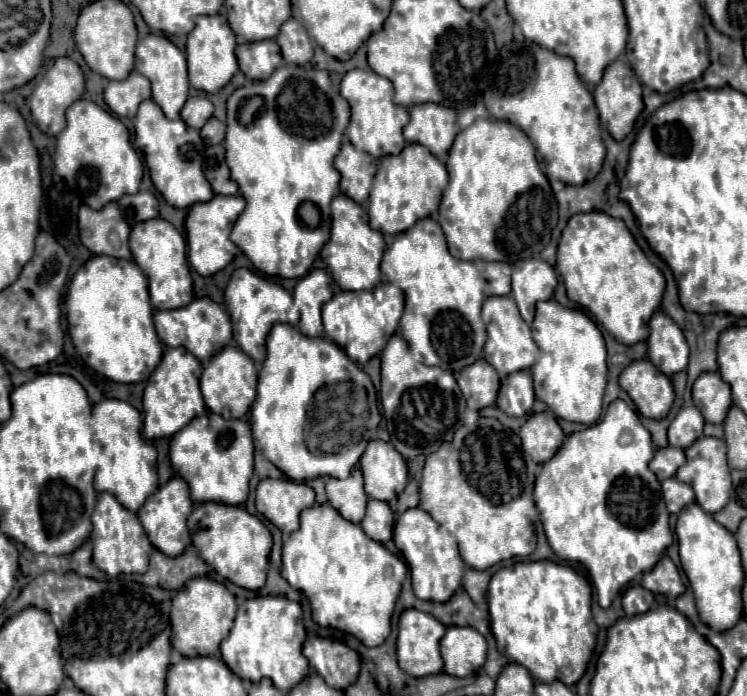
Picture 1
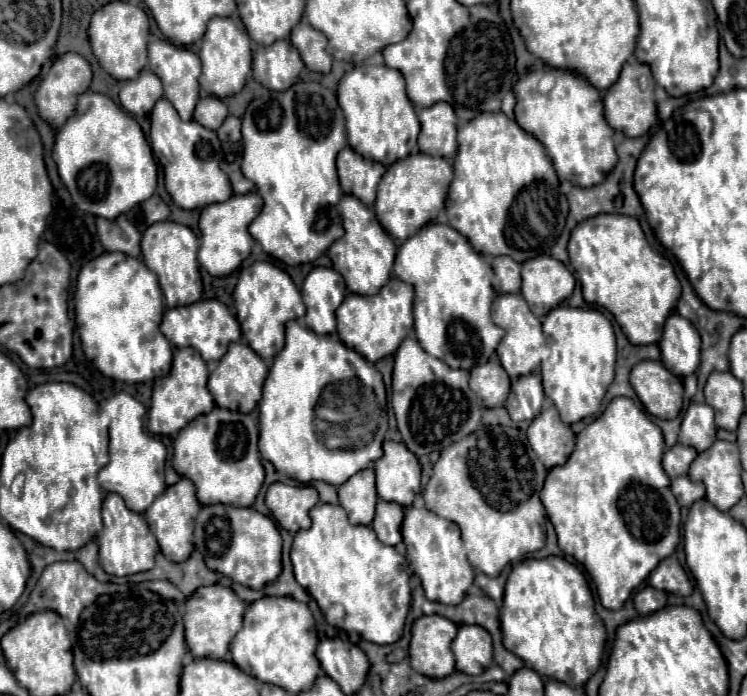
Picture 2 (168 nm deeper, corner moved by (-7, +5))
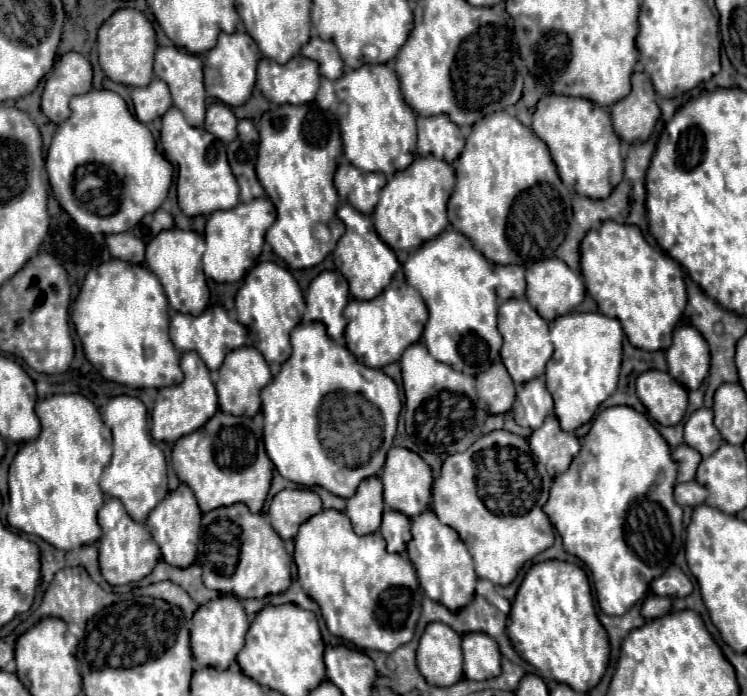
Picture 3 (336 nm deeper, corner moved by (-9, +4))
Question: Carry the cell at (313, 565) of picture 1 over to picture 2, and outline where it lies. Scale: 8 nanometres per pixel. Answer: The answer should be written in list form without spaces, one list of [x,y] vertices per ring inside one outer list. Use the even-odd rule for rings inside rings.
[[[316,504],[310,510],[312,526],[298,530],[292,544],[292,566],[298,584],[318,602],[330,626],[346,632],[356,632],[374,644],[392,644],[402,636],[404,618],[410,608],[410,566],[408,560],[396,552],[394,546],[378,542],[370,526],[350,524],[346,510],[340,504]]]

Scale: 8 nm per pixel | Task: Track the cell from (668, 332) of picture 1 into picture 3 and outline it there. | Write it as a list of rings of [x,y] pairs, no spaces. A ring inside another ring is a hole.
[[[680,325],[676,327],[672,345],[666,351],[666,361],[668,373],[678,383],[684,383],[686,389],[694,391],[708,375],[708,343],[704,343],[704,337],[694,327]]]

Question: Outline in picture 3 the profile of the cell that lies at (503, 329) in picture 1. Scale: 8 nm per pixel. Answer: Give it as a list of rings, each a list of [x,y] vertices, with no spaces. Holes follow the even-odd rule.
[[[508,299],[498,307],[498,331],[504,337],[502,361],[514,379],[514,383],[526,383],[544,373],[548,359],[552,357],[552,341],[548,333],[548,323],[530,307],[526,299]]]

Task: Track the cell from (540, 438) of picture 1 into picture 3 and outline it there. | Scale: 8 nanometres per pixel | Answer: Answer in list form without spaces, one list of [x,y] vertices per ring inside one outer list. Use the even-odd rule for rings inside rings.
[[[550,415],[544,425],[528,437],[532,453],[548,467],[548,475],[556,477],[568,469],[572,459],[580,451],[580,441],[574,433],[566,433],[560,429],[558,419]]]

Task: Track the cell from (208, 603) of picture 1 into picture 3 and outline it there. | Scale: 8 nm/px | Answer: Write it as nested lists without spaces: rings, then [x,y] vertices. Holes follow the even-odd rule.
[[[220,595],[218,599],[198,607],[192,625],[194,627],[190,629],[190,645],[196,663],[200,667],[214,667],[218,671],[224,671],[236,661],[236,655],[244,647],[244,635],[250,623],[240,599],[236,599],[234,595]]]

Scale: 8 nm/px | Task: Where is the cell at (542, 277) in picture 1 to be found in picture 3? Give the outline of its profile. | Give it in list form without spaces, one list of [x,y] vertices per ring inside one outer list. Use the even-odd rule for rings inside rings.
[[[556,257],[544,259],[540,263],[534,263],[526,271],[526,283],[528,283],[528,289],[526,289],[528,303],[546,321],[556,319],[556,315],[568,315],[568,311],[574,311],[582,303],[584,293],[586,293],[584,279],[576,271],[572,271],[562,259],[556,259]]]

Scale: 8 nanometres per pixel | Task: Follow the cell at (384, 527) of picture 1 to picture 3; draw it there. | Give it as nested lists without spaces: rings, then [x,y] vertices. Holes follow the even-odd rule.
[[[386,509],[384,517],[382,517],[380,533],[386,539],[390,553],[404,555],[408,539],[412,539],[412,535],[410,535],[410,519],[406,515],[398,513],[398,511]]]

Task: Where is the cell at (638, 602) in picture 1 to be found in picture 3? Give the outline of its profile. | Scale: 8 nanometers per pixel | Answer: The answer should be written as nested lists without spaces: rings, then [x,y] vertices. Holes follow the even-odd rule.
[[[648,595],[642,603],[642,615],[644,619],[656,619],[660,615],[668,615],[672,611],[672,599],[670,597],[660,597],[660,595]]]

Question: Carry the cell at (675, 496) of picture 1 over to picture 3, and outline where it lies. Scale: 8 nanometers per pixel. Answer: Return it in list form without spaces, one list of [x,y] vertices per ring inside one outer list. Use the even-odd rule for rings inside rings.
[[[688,481],[688,483],[678,483],[674,487],[674,499],[678,505],[686,507],[686,505],[702,505],[708,501],[708,489],[700,487],[696,481]]]

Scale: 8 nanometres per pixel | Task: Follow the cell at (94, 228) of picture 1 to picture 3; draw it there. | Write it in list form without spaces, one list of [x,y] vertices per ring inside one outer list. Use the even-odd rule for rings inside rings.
[[[130,231],[120,235],[108,235],[106,245],[114,259],[122,259],[128,263],[144,261],[144,243],[138,237],[134,237]]]

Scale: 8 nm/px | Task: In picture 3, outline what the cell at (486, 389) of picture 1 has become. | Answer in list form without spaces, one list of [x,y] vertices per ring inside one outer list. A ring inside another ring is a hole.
[[[494,363],[488,371],[476,377],[476,389],[480,399],[488,405],[490,415],[500,415],[512,409],[514,403],[514,383],[502,363]]]

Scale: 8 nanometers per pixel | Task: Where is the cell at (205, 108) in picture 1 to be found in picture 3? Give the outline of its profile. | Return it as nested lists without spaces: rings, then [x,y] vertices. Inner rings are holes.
[[[212,103],[206,111],[206,123],[204,129],[212,131],[220,141],[230,143],[236,139],[236,123],[238,119],[234,117],[232,109],[224,103]]]

